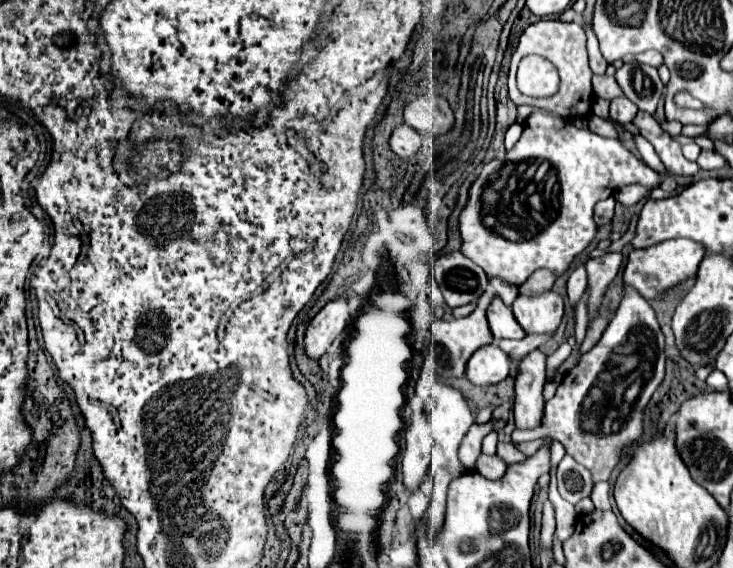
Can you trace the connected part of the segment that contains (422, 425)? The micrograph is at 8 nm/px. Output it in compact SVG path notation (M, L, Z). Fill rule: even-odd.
M416 409L410 415L410 425L406 427L404 437L406 437L406 449L402 455L404 485L408 491L416 491L428 477L430 449L432 449L428 415L424 409Z

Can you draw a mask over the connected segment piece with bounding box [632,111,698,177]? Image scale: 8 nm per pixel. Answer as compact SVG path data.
M640 111L632 123L638 127L640 135L644 135L644 137L652 143L656 155L660 157L660 161L664 163L664 167L666 167L668 173L688 175L688 177L690 177L690 175L694 175L694 173L698 171L698 165L696 165L696 163L690 163L690 161L682 155L680 143L674 141L672 135L666 133L666 131L656 123L656 119L654 119L652 115Z

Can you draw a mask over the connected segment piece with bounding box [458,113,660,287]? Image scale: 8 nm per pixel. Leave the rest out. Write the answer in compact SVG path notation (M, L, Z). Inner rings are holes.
M532 113L518 143L506 151L504 163L486 163L478 179L472 183L468 203L458 217L458 229L462 235L460 251L488 275L500 277L516 287L520 287L536 269L550 269L556 277L560 277L568 271L572 259L596 237L598 227L594 223L594 205L608 199L616 189L634 183L658 187L660 175L636 159L616 139L604 139L590 129L578 129L564 119Z

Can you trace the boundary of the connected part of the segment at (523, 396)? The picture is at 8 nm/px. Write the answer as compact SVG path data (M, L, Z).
M536 349L522 359L518 375L514 379L516 427L528 429L540 423L544 415L544 399L542 399L544 383L546 383L546 355L540 349Z

